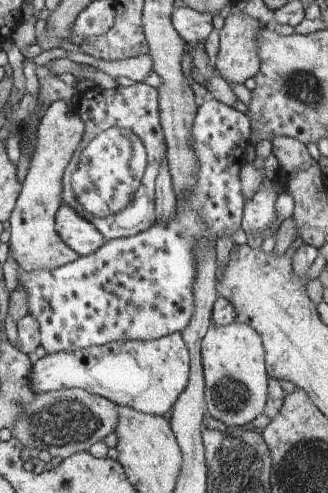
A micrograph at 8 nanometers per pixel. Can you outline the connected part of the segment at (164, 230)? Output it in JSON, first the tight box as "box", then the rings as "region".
{"box":[19,99,251,354],"region":[[[216,99],[205,101],[196,113],[195,125],[192,129],[193,151],[200,159],[200,177],[197,178],[197,185],[193,187],[193,193],[185,195],[183,204],[176,204],[175,215],[171,217],[171,221],[165,223],[154,223],[151,229],[142,231],[140,234],[126,237],[118,240],[109,240],[99,250],[88,256],[80,256],[76,262],[68,263],[63,267],[53,271],[22,271],[19,275],[19,285],[25,289],[27,293],[28,313],[35,316],[40,321],[40,337],[41,346],[47,351],[47,354],[59,353],[61,351],[77,351],[89,346],[99,346],[109,342],[133,341],[133,340],[155,340],[160,337],[171,335],[175,332],[180,332],[188,326],[195,313],[195,283],[196,275],[199,270],[197,263],[196,249],[199,248],[205,241],[213,241],[217,243],[217,239],[221,237],[233,237],[239,228],[243,226],[243,184],[240,182],[241,165],[245,163],[245,151],[249,147],[249,135],[251,135],[251,127],[249,127],[249,119],[244,113],[229,107],[228,104],[221,103]]]}

